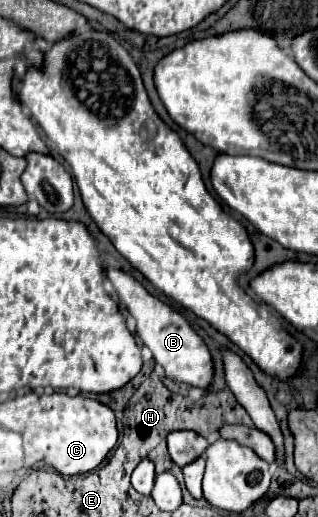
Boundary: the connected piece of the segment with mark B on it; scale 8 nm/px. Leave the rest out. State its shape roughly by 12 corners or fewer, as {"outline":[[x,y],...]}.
{"outline":[[105,266],[167,378],[207,388],[203,338],[129,272]]}

